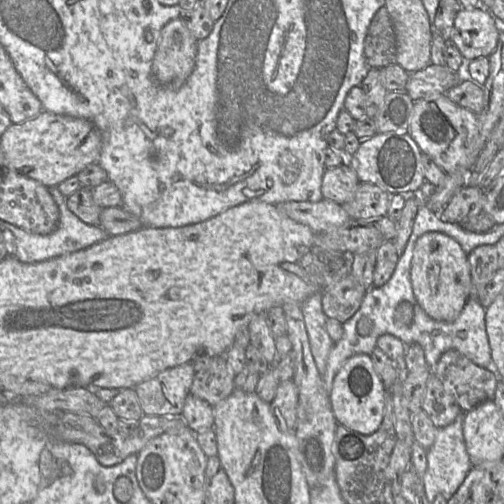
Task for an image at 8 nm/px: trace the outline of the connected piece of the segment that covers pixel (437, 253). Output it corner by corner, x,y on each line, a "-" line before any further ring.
426,232
415,242
410,267
414,297
425,313
434,320
453,322
471,295
470,265
459,243
440,232

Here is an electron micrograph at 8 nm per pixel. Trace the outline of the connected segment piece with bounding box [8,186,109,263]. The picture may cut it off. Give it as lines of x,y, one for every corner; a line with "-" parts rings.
51,186
47,188
60,212
59,223
55,231
47,235
40,235
28,232
10,223
8,225
8,229
13,233
16,242
13,257
24,263
35,263
56,258
60,255
71,254
101,242
109,236
101,226
87,224
71,212
67,207
66,197
58,190
58,187

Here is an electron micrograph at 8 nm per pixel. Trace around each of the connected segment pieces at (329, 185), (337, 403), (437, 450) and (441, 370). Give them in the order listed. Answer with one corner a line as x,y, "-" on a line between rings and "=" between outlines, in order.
349,165
326,168
321,185
323,199
344,205
353,198
360,183
356,172
=
360,353
348,358
335,375
329,393
338,425
363,435
376,432
383,420
387,390
374,368
370,355
=
460,413
451,424
437,428
435,441
427,450
427,469
423,476
423,486
430,503
434,502
438,494
443,495
448,501
461,486
472,468
463,436
463,418
464,413
=
456,350
444,352
434,374
454,397
463,412
468,412
487,400
493,400
500,380
493,369
478,366

